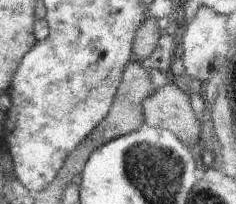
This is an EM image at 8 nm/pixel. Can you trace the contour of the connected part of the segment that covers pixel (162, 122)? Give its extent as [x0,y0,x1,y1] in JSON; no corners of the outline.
[142,82,200,149]

